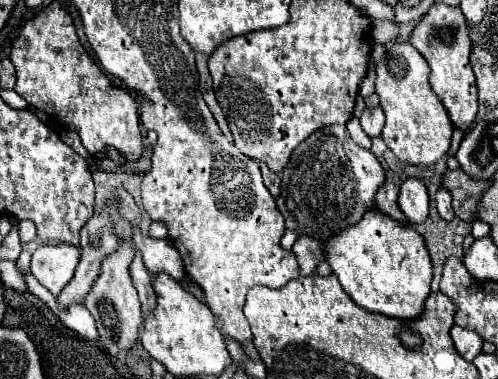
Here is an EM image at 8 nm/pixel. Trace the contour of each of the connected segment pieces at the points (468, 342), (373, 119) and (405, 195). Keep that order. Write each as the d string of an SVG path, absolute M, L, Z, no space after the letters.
M452 326L450 336L452 336L452 342L454 342L454 348L458 350L458 354L464 360L472 362L482 352L482 338L476 332L460 328L460 326Z
M366 108L362 118L360 118L360 124L362 124L362 130L370 138L380 136L380 130L384 126L384 112L382 112L382 108Z
M408 178L400 186L398 204L400 204L400 210L404 212L404 216L412 224L424 222L426 216L428 216L428 192L426 192L426 186L416 178Z

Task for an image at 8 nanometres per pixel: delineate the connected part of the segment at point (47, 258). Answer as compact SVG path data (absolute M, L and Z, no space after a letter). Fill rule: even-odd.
M70 244L40 246L32 254L32 274L52 294L60 294L62 288L72 280L80 260L80 250Z

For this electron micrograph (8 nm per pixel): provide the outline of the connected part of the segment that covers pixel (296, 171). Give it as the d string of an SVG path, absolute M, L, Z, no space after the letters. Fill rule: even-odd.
M326 126L308 136L292 152L282 172L282 186L276 202L288 230L298 236L330 240L374 208L376 190L380 190L384 182L386 174L378 158L370 150L356 146L346 126Z

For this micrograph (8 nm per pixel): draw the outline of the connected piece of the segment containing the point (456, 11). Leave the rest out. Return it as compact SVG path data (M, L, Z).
M436 2L434 6L430 6L422 22L412 32L410 42L426 58L430 66L430 86L434 94L442 100L454 128L468 132L478 114L478 98L476 98L476 78L468 58L472 42L468 36L468 24L462 10L458 6L446 6L442 2Z

